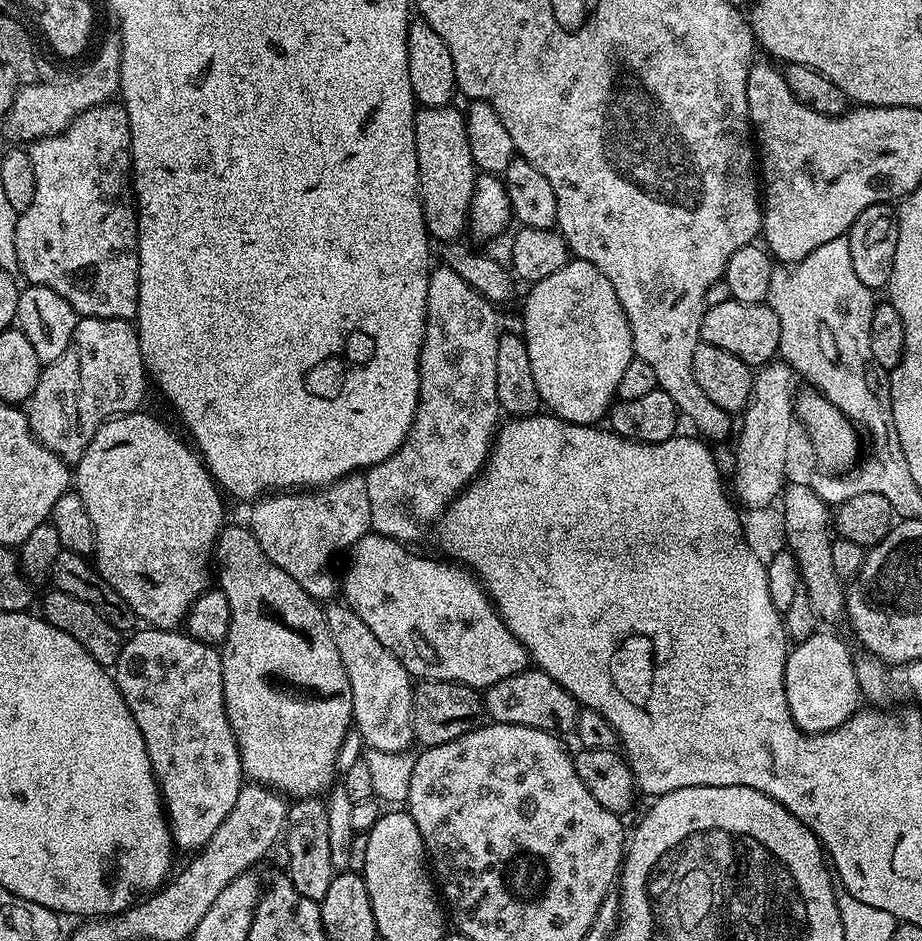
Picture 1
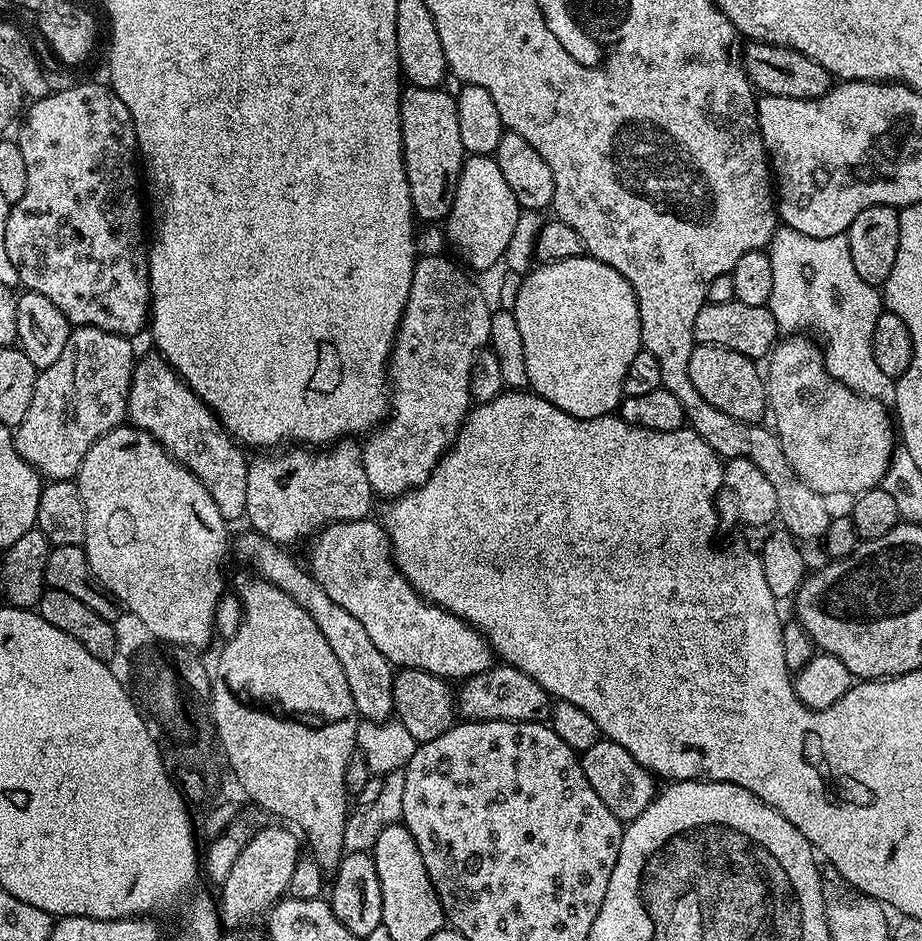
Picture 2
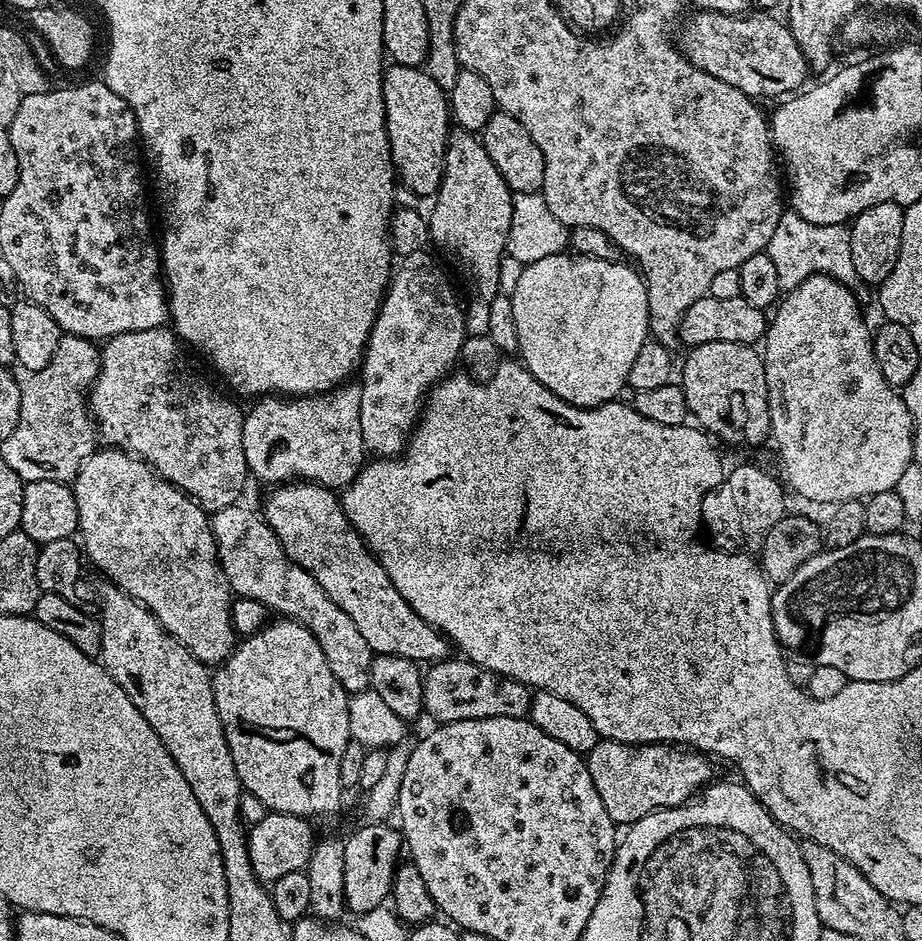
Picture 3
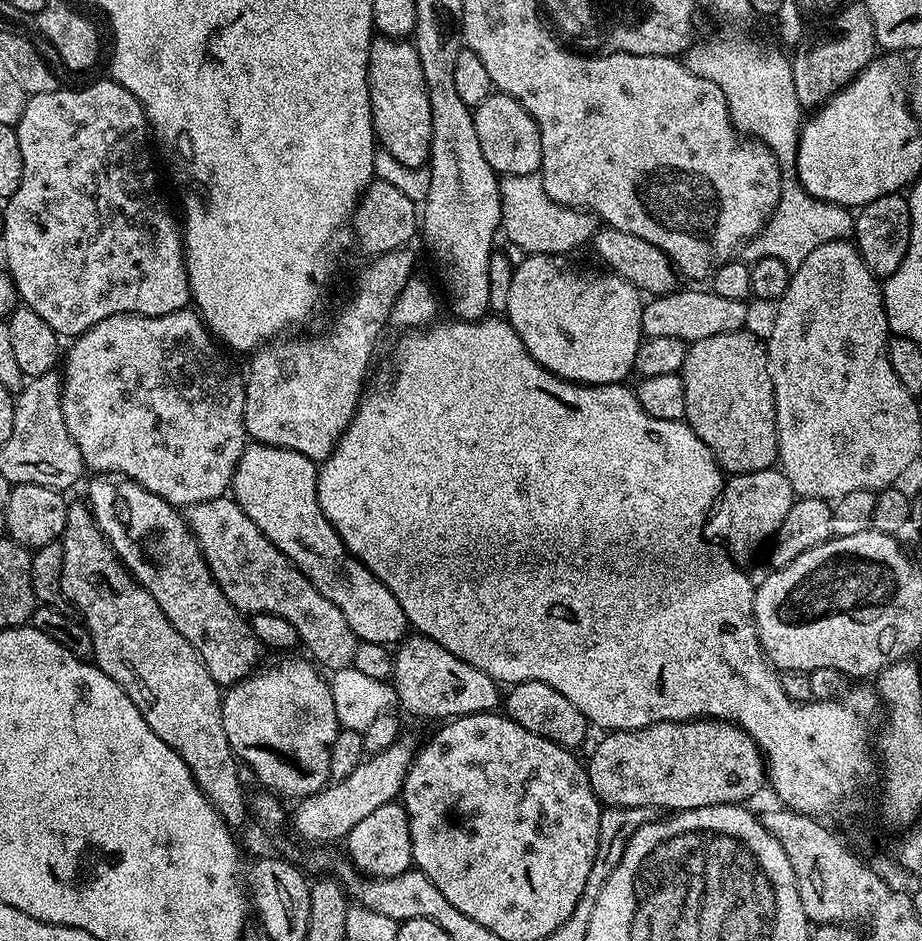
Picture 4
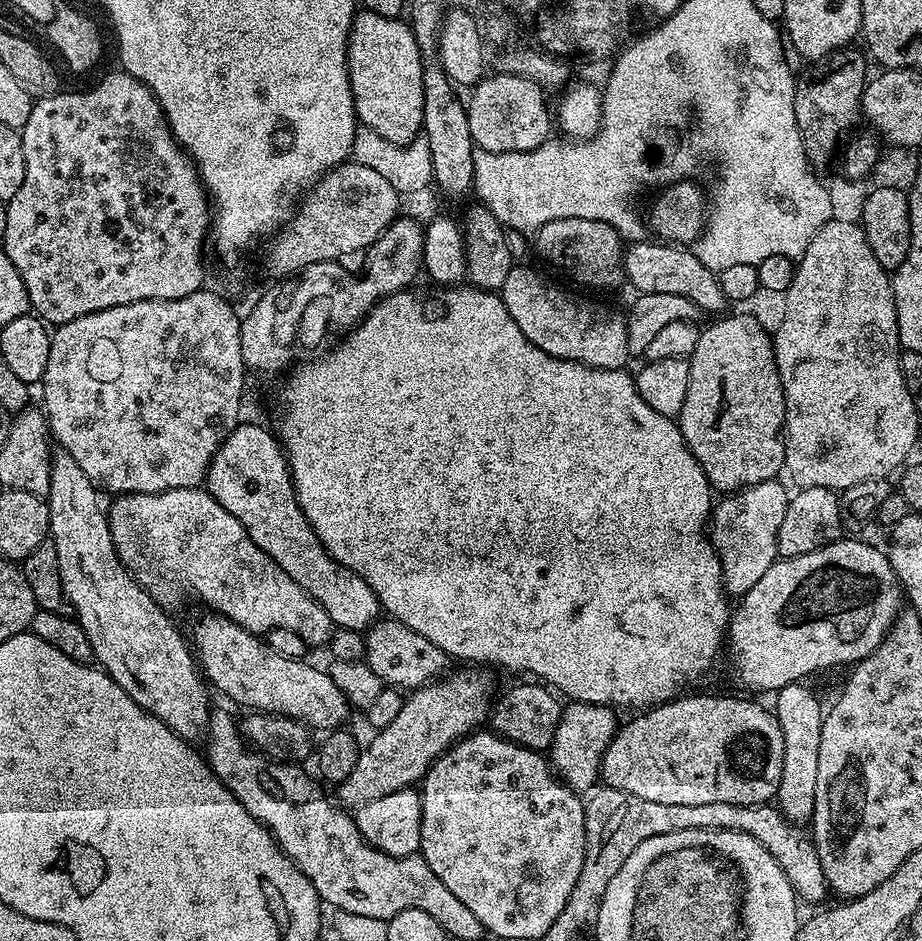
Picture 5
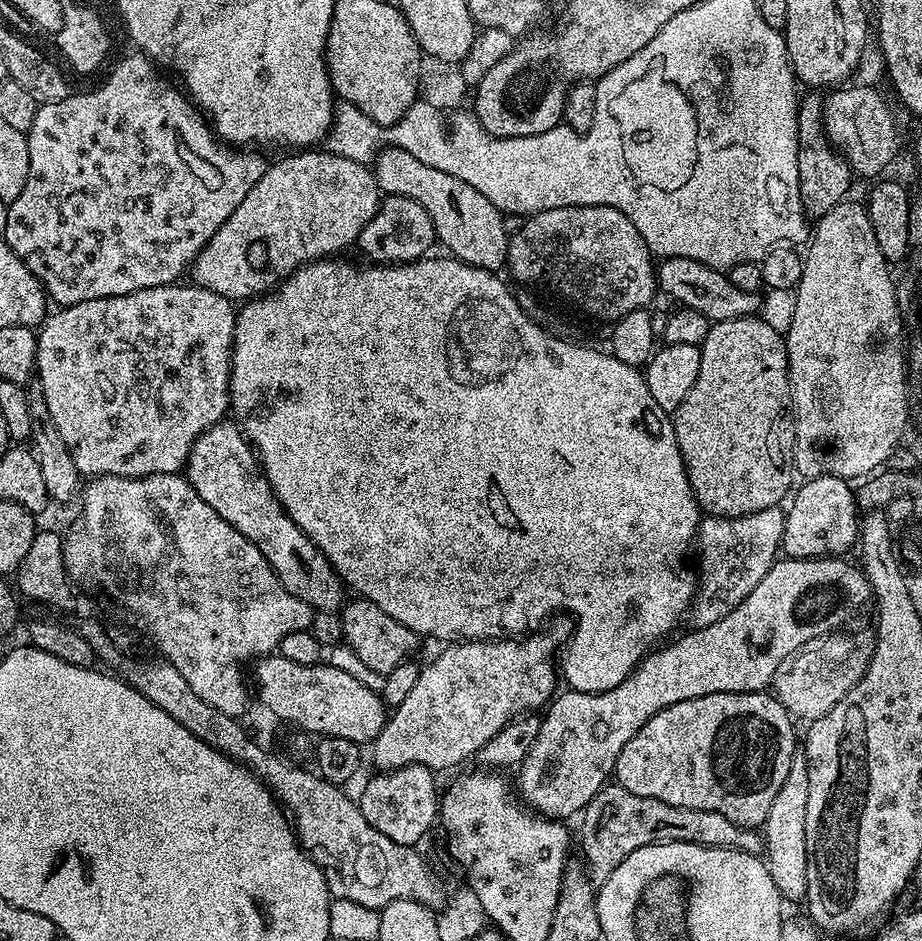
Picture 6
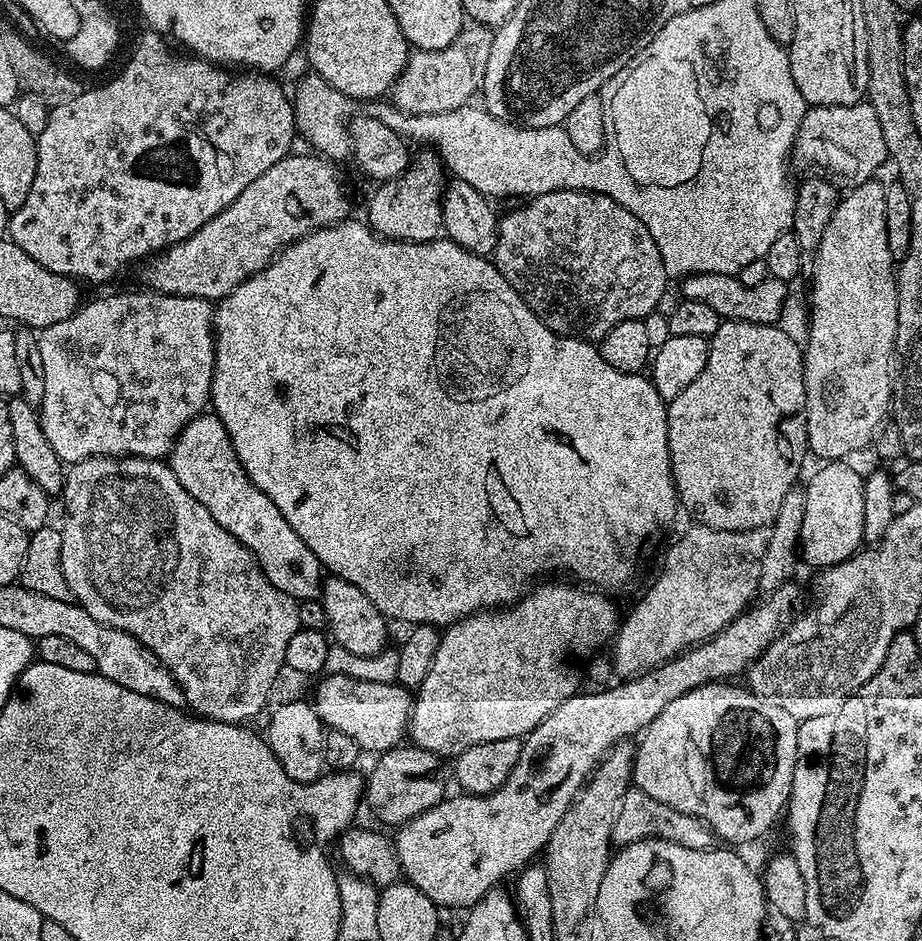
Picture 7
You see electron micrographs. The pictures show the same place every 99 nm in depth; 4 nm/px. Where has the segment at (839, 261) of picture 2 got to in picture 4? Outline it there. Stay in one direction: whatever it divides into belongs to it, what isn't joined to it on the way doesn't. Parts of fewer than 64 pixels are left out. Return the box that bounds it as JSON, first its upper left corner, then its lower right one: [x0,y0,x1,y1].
[746,179,854,270]

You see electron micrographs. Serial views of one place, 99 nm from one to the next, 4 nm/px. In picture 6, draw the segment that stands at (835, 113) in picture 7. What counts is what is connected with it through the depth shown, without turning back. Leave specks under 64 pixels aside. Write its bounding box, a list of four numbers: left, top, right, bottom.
[824,86,900,177]

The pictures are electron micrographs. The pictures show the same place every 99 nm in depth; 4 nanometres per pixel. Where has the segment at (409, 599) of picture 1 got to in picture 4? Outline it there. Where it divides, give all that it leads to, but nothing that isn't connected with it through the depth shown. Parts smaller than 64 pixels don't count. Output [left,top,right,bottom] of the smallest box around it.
[230,443,410,646]

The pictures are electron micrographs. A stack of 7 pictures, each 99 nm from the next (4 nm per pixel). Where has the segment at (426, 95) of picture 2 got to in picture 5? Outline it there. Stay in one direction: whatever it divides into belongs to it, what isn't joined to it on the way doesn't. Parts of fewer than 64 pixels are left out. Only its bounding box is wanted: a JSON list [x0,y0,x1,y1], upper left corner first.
[348,10,426,144]

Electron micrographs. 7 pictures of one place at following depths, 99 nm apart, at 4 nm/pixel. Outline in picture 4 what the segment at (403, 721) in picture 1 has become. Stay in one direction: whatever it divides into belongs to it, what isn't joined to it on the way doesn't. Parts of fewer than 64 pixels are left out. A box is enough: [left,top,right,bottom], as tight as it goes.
[186,495,358,670]

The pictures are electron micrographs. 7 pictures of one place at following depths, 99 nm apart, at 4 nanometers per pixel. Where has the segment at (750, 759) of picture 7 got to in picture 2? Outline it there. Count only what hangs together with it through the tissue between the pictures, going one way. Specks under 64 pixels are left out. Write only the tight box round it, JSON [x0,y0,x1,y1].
[580,738,657,822]

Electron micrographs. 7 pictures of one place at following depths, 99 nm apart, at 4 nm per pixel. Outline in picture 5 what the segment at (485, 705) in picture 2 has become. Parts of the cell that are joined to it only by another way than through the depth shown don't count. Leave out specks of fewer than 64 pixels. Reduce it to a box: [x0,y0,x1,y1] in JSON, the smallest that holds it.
[364,618,450,690]

